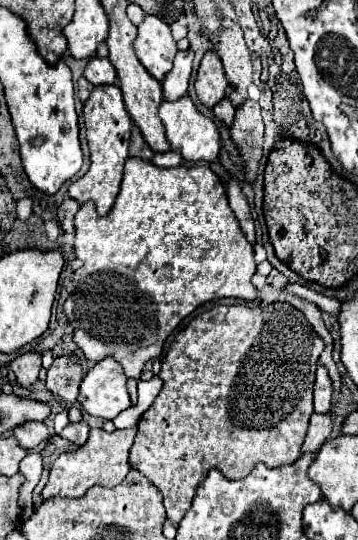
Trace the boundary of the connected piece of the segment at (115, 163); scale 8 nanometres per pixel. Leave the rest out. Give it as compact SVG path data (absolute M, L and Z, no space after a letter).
M116 85L96 87L92 91L90 99L84 103L84 125L86 125L86 137L88 137L92 163L86 175L70 183L68 195L80 203L94 201L98 213L108 215L120 193L120 181L122 181L124 161L128 157L128 139L130 139L130 129L132 129L132 119L126 107L122 107L122 91Z

